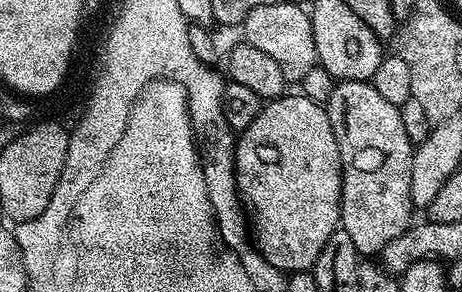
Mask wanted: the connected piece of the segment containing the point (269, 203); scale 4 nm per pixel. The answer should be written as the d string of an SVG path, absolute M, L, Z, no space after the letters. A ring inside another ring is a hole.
M287 93L278 99L264 102L261 113L257 113L257 121L253 121L253 125L249 125L249 129L242 131L235 145L235 184L239 187L244 204L249 208L249 219L253 224L253 239L255 235L254 242L257 244L257 250L266 263L284 273L311 271L314 268L317 257L321 257L321 249L325 249L325 241L329 241L333 232L340 230L339 214L343 200L343 162L339 156L337 137L333 133L327 112L320 104L306 99L302 93L291 94Z

